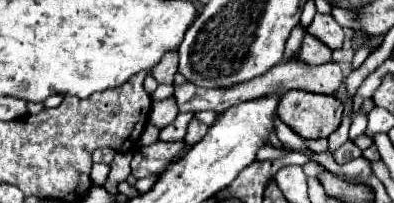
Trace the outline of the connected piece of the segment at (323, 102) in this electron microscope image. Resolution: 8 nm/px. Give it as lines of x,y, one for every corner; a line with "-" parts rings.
289,90
281,96
277,116
301,138
327,138
341,124
343,104
329,94

